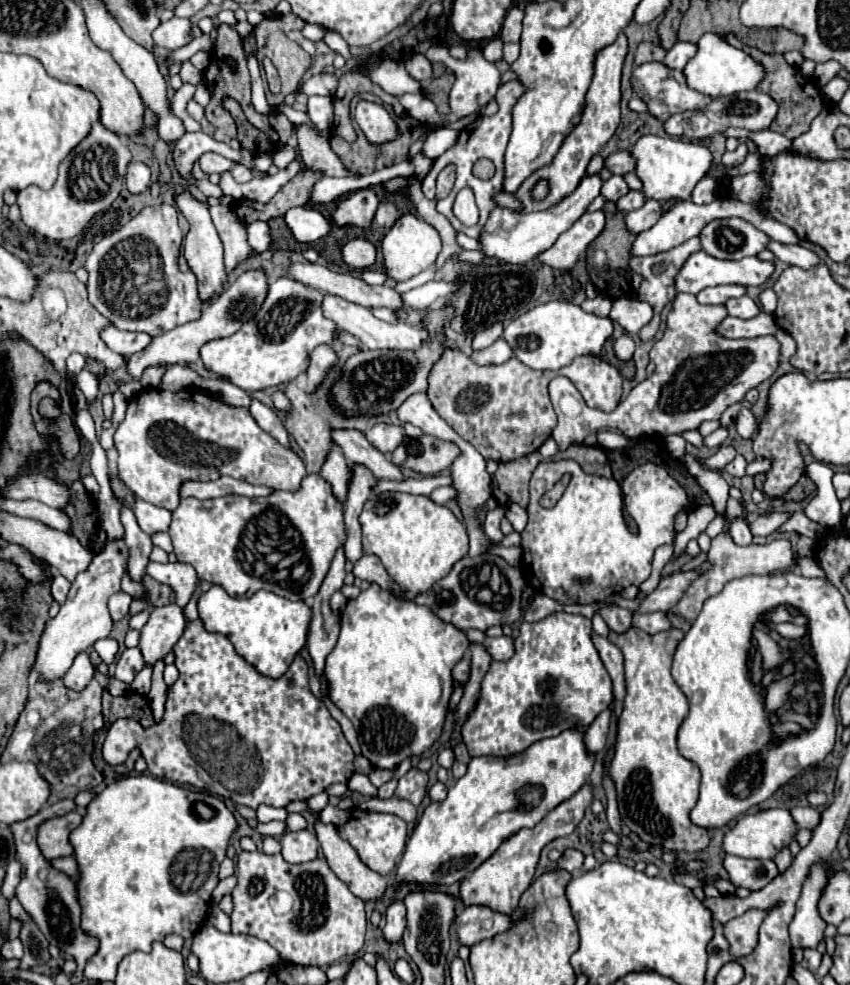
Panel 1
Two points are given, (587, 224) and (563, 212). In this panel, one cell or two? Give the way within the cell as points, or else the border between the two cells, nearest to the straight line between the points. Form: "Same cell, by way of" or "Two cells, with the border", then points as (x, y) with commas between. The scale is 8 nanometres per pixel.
Two cells, with the border (536, 261), (538, 255), (551, 249), (558, 240), (558, 237), (568, 231), (587, 212)

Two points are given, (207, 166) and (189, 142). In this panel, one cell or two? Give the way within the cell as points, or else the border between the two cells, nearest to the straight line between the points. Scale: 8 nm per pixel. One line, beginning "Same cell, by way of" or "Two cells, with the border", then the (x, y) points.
Two cells, with the border (197, 167), (200, 157), (207, 152), (219, 153), (228, 159), (232, 159), (236, 165)

